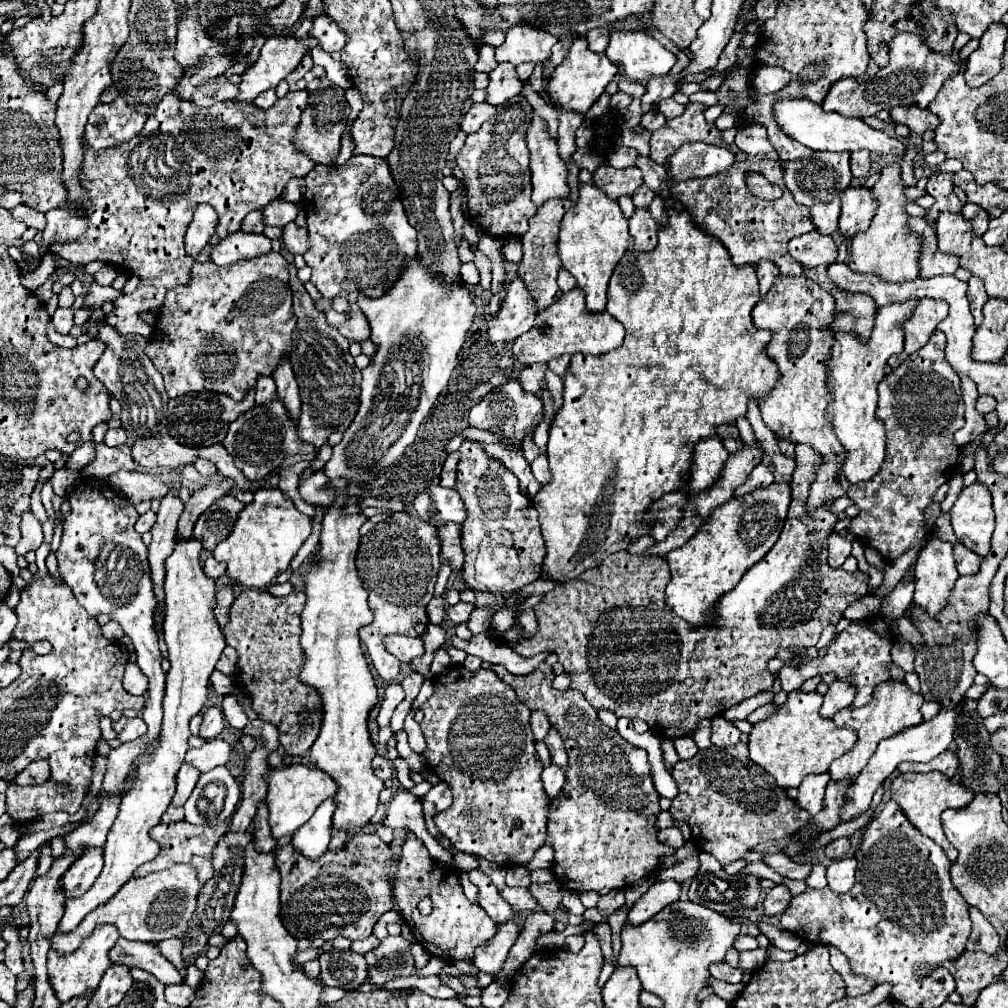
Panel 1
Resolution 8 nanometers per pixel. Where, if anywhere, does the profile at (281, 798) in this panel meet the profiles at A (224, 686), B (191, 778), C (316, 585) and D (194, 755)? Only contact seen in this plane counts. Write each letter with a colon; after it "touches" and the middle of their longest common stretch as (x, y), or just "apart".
A: apart
B: apart
C: touches (328, 774)
D: apart

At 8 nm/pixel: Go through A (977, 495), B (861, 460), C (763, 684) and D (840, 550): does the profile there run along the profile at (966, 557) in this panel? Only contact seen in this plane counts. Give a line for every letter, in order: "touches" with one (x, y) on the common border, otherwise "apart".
A: touches (970, 549)
B: apart
C: apart
D: apart

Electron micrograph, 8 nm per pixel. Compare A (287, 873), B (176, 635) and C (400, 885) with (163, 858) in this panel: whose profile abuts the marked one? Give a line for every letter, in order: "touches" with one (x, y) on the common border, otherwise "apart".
A: apart
B: touches (158, 846)
C: apart

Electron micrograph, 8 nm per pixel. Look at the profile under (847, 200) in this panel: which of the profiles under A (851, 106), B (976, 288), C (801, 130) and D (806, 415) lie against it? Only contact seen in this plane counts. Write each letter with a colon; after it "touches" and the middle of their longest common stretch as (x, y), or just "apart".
A: apart
B: apart
C: apart
D: apart

